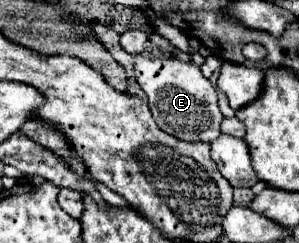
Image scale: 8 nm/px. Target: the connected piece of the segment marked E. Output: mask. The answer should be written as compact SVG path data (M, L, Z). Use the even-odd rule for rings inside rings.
M134 56L134 70L136 80L142 86L142 90L148 96L150 112L156 120L156 124L176 136L184 142L206 142L212 144L222 132L220 124L224 120L220 108L218 108L218 96L216 88L202 76L200 68L196 64L180 62L178 58L142 58Z

